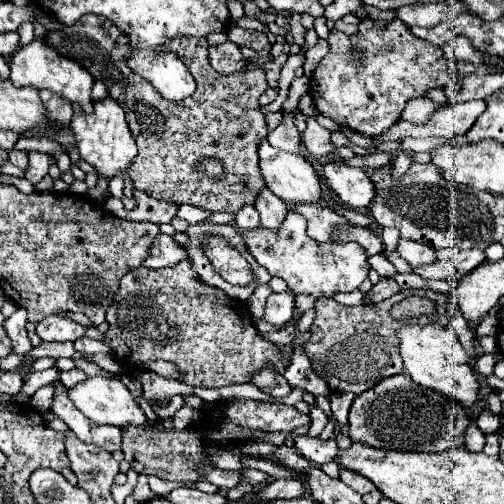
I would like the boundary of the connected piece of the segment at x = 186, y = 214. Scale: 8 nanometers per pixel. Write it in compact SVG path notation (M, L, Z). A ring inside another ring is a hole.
M180 205L178 209L178 217L188 221L188 223L198 223L198 221L204 221L208 219L212 213L210 211L204 211L204 209L198 209L194 205Z

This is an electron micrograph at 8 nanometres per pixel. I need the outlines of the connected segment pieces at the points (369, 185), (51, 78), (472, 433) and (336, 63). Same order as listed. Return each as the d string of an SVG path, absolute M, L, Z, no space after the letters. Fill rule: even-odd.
M324 165L324 177L330 189L350 209L368 209L374 199L374 183L362 169L348 165Z
M34 39L32 43L18 47L12 53L12 57L10 57L10 81L16 87L32 85L36 89L50 89L50 91L70 99L72 103L78 103L86 113L92 111L92 97L90 97L92 83L94 83L92 75L82 65L76 65L76 61L56 53L50 45L46 45L44 39Z
M472 421L472 425L470 425L468 431L466 431L466 449L470 449L470 451L482 451L484 445L486 445L486 437L484 437L484 433L476 427L476 423Z
M362 19L356 35L344 35L338 29L332 29L328 43L330 53L320 61L310 81L314 107L318 109L318 113L334 119L342 127L350 127L368 137L382 135L388 127L392 127L400 119L400 113L410 99L424 97L426 91L430 91L432 87L444 89L452 83L452 67L448 57L444 57L444 51L412 35L412 31L400 19L390 21L386 29L376 29L372 19Z

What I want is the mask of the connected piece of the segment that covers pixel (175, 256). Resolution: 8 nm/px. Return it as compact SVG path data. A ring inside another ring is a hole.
M158 233L156 241L152 243L150 255L144 261L144 267L148 269L160 269L160 267L172 267L178 261L186 257L186 251L182 245L178 245L170 235Z

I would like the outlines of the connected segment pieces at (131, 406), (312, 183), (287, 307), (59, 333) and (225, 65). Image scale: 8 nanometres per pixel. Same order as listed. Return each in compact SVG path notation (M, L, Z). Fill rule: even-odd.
M104 377L84 379L84 381L76 383L72 389L68 389L68 399L76 405L78 411L82 411L86 417L90 417L92 421L96 421L100 425L124 427L128 423L132 423L132 425L144 425L146 423L144 411L136 405L130 391L124 385L120 385L118 379L104 379Z
M262 139L258 145L258 155L260 155L260 169L262 177L266 181L266 187L274 191L276 197L282 201L294 205L294 203L318 203L320 201L320 183L316 179L314 167L302 157L294 155L282 149L276 149L268 143L268 139Z
M282 291L282 293L272 293L266 301L266 311L264 311L264 319L270 321L272 325L280 327L284 325L290 317L292 317L292 309L294 309L294 301L296 295L292 291Z
M48 315L44 317L40 323L36 323L36 335L42 341L76 341L80 337L84 337L86 329L82 325L78 325L76 321L68 319L68 317L60 317L60 315Z
M222 43L210 47L210 65L218 73L234 73L240 71L246 65L246 59L242 57L242 51L236 43Z

